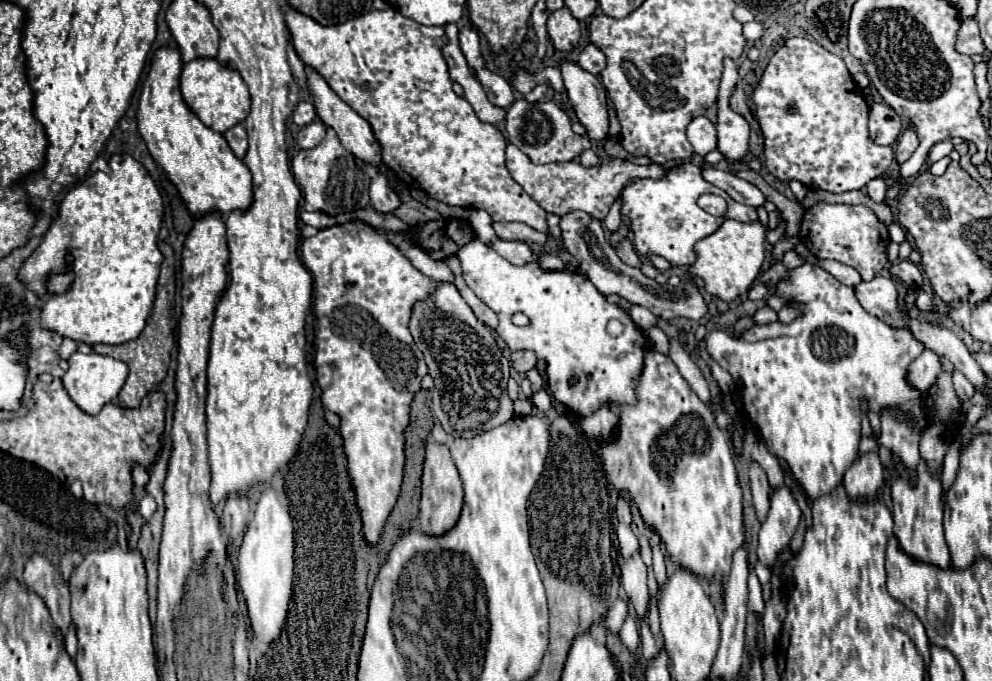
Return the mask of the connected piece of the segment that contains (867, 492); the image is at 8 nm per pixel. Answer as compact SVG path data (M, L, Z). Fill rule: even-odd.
M876 451L862 455L862 459L856 461L854 467L848 469L844 475L844 487L846 487L850 499L876 495L882 481L884 481L882 465L880 465Z

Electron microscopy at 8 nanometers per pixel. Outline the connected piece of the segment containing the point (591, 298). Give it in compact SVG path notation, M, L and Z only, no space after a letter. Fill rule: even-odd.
M478 239L462 245L456 255L462 263L468 287L498 315L500 323L496 333L500 333L510 351L532 349L538 359L548 363L548 387L560 403L586 417L604 401L636 401L634 379L640 373L646 339L628 313L606 303L604 295L600 295L584 275L572 271L542 271L536 263L516 267ZM516 312L525 313L530 324L514 327L510 317ZM612 319L618 319L624 325L624 331L618 337L612 337L606 331L606 325ZM570 375L576 375L580 383L570 387Z

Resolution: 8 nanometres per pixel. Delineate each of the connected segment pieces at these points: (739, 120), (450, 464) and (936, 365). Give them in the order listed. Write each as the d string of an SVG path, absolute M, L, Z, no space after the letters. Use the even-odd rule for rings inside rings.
M726 59L722 83L718 89L718 101L716 101L718 121L715 125L717 149L732 161L744 159L744 155L748 151L748 137L750 137L748 121L742 115L738 115L736 111L732 111L732 107L730 107L730 97L732 97L736 81L738 81L736 63L732 59Z
M428 439L426 441L424 469L422 469L422 497L420 497L420 511L418 511L418 523L420 523L422 533L444 535L446 531L450 531L460 517L462 503L464 503L462 481L460 481L456 465L450 457L448 447Z
M926 349L918 359L914 359L910 363L908 373L906 373L906 381L910 387L918 389L920 393L926 393L938 373L940 373L940 359L934 351Z

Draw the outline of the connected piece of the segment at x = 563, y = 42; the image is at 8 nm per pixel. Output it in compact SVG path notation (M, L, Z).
M566 7L548 17L548 35L556 51L572 51L580 41L580 25Z

